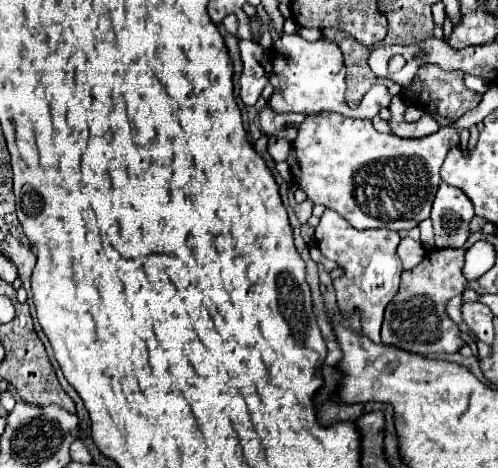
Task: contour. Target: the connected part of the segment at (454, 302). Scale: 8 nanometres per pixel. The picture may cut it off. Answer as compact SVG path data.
M455 296L451 298L451 302L447 304L447 314L449 318L455 322L455 324L463 324L463 318L461 318L461 304L463 304L463 296Z

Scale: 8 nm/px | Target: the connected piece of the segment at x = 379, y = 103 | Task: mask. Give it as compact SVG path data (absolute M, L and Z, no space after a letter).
M283 34L273 44L273 74L271 74L273 94L269 98L269 106L277 114L287 112L301 112L301 114L321 114L325 112L337 112L349 118L373 118L379 114L381 108L387 108L391 102L391 96L383 84L377 84L371 88L361 104L357 108L347 106L345 102L345 66L343 66L343 54L337 44L329 40L317 40L307 42L299 34L287 36Z

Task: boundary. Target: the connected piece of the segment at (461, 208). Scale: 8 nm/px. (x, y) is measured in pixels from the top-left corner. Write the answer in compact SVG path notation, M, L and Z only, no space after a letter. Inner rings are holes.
M441 182L431 210L431 220L435 228L435 246L461 248L471 236L469 222L473 220L473 216L475 210L471 206L471 200L463 192Z

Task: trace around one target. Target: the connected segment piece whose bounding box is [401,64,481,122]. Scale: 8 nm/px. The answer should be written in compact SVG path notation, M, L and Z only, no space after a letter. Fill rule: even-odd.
M423 64L419 70L417 70L417 76L411 80L409 86L403 86L401 90L401 96L405 98L407 104L411 106L417 106L421 110L429 108L429 104L435 104L437 108L437 114L449 122L453 122L455 118L459 118L463 112L475 108L479 102L481 102L481 96L467 90L467 86L463 84L463 78L465 78L465 72L461 70L443 70L439 68L437 64Z

